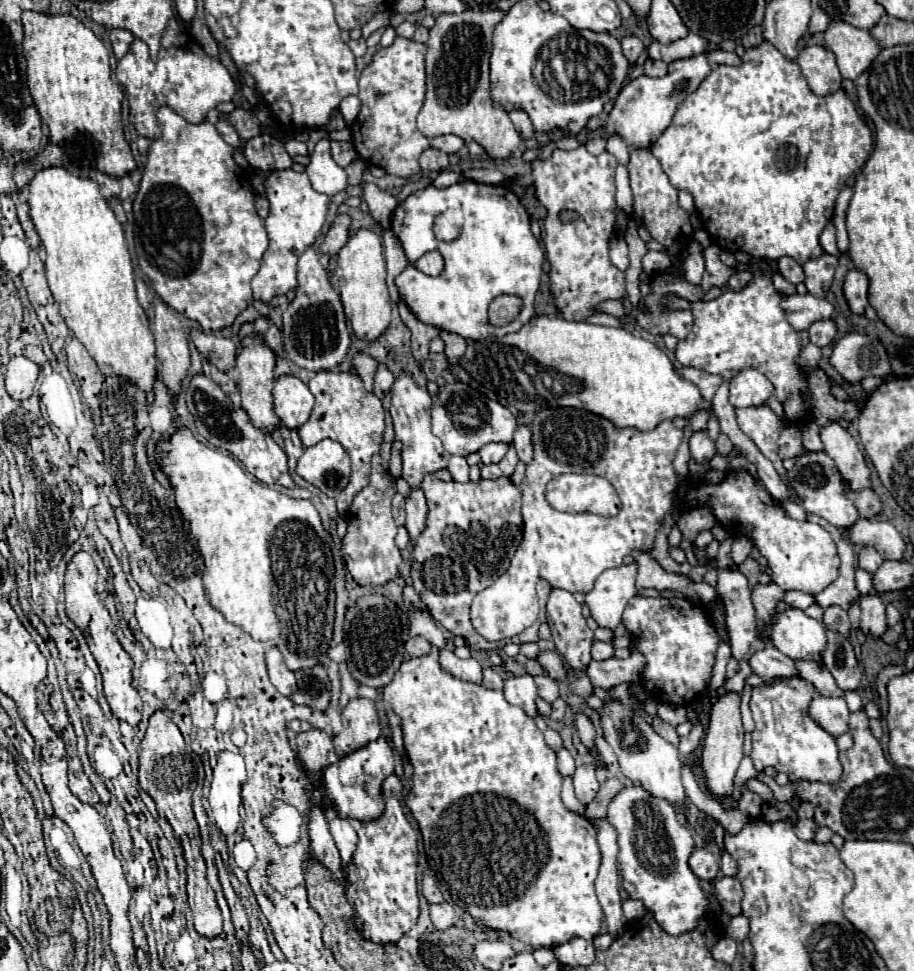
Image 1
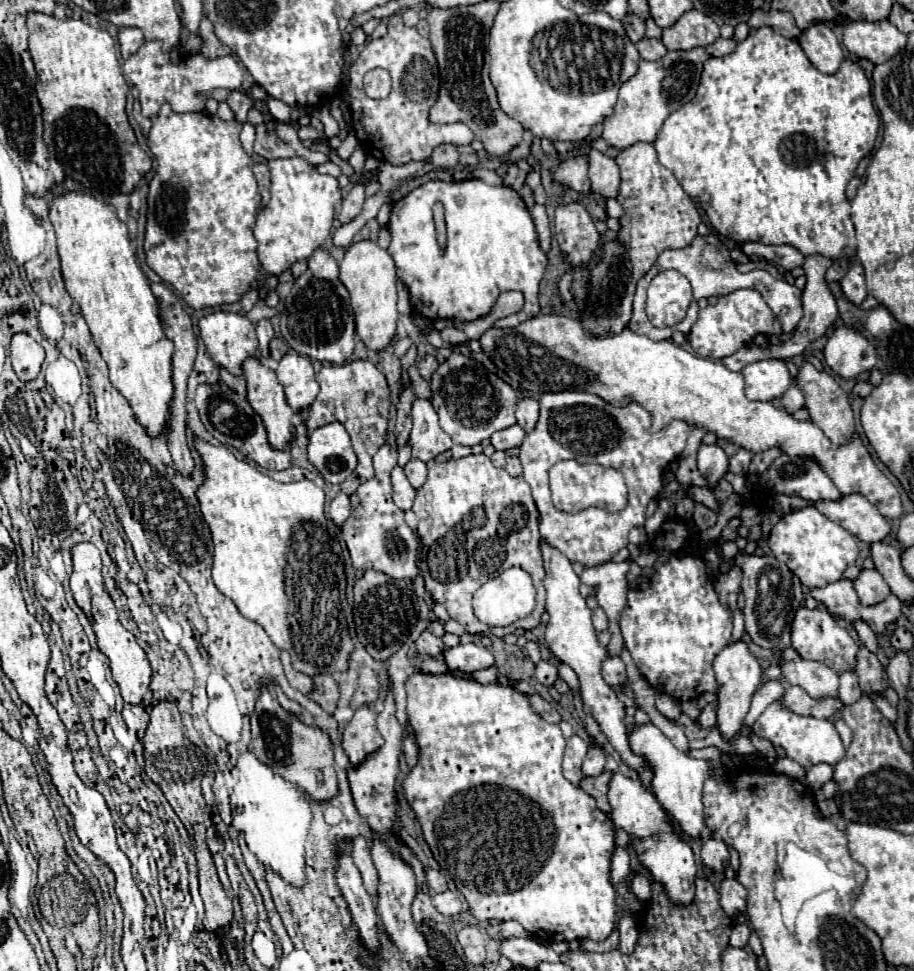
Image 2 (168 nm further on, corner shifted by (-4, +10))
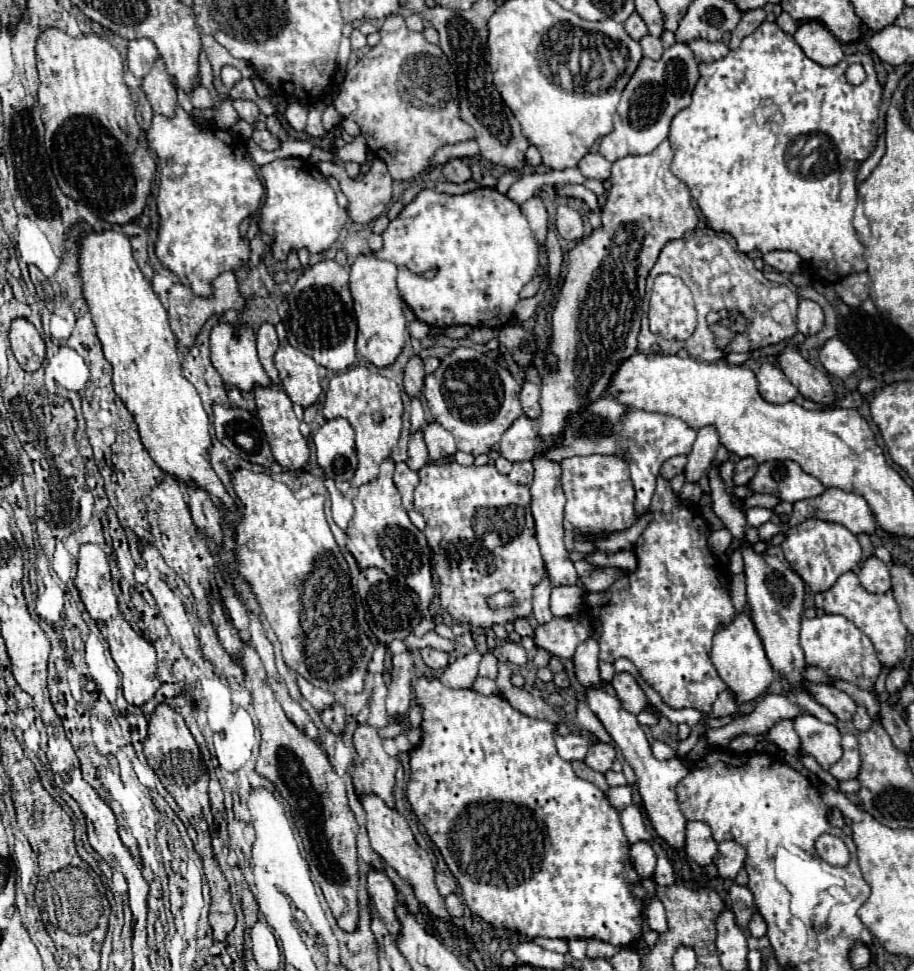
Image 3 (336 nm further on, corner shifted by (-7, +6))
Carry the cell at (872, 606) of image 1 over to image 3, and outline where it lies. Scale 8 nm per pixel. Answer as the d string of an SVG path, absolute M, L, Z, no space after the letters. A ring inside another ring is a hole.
M868 556L862 562L858 578L868 592L886 592L892 586L890 568L882 560L878 560L876 556Z

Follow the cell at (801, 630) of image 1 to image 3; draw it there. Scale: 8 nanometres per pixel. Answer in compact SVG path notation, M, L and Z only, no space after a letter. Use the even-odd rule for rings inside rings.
M824 614L824 616L816 616L812 620L804 618L802 630L800 630L800 644L804 648L808 666L816 666L816 668L824 670L832 680L852 682L862 690L874 688L874 682L882 670L882 664L876 658L876 650L874 650L870 638L864 636L844 616Z

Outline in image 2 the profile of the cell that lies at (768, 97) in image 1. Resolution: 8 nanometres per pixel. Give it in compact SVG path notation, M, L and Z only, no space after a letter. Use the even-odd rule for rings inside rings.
M765 26L765 28L753 30L743 42L739 42L737 44L737 50L733 54L723 56L723 58L709 58L707 60L707 64L703 68L703 74L701 74L701 84L699 84L697 96L691 102L687 102L685 106L681 106L677 112L673 112L665 120L663 128L657 134L657 140L653 144L655 144L655 150L657 150L659 162L677 176L677 180L681 182L681 186L685 188L685 192L691 198L699 200L699 204L707 212L713 228L721 236L725 236L729 240L735 240L739 244L743 244L743 242L791 244L791 246L795 246L805 256L809 256L809 254L823 254L823 256L827 256L831 260L849 258L851 262L855 262L855 232L853 232L853 224L851 224L849 202L845 198L845 186L853 178L853 168L851 166L853 164L859 164L859 160L865 158L871 152L871 148L875 146L877 132L879 132L879 114L877 114L877 110L873 106L871 86L869 86L869 80L865 78L865 72L855 64L855 60L847 58L841 64L841 70L837 70L831 76L821 74L807 60L807 56L803 54L803 50L801 50L801 46L799 46L797 40L789 40L783 34L775 32L773 28ZM791 134L805 134L811 140L815 140L817 150L821 150L823 156L819 160L783 160L783 156L779 156L779 152L781 152L779 146L781 146L783 138L787 138ZM825 160L835 160L835 170L833 170L833 166L827 166L825 168Z

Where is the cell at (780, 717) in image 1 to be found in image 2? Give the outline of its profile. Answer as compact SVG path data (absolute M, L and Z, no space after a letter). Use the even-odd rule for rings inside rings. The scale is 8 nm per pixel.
M775 700L773 704L769 704L765 708L765 712L753 724L753 734L759 736L759 738L769 740L775 748L781 746L785 750L787 758L799 762L803 768L811 768L811 766L823 764L823 762L835 766L845 756L845 746L843 746L843 742L839 738L839 732L833 726L833 722L793 714L791 710L787 710L783 706L781 700Z

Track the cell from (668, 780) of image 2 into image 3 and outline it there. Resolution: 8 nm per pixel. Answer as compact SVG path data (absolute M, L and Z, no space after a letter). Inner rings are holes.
M686 822L686 854L700 866L708 866L718 856L718 842L710 834L710 826L706 822Z

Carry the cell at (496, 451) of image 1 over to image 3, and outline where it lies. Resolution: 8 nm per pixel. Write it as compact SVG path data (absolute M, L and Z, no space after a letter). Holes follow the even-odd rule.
M520 416L502 436L500 454L510 462L532 460L536 454L536 432L528 416Z

